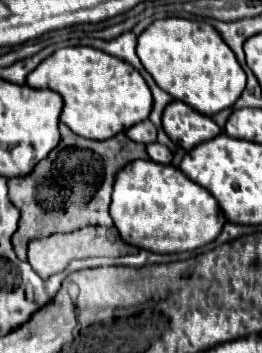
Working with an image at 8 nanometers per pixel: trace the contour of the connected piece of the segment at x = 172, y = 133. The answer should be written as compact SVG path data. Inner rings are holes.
M172 101L162 115L162 125L166 135L186 151L214 139L220 133L220 127L208 117L194 111L190 105L182 101Z

